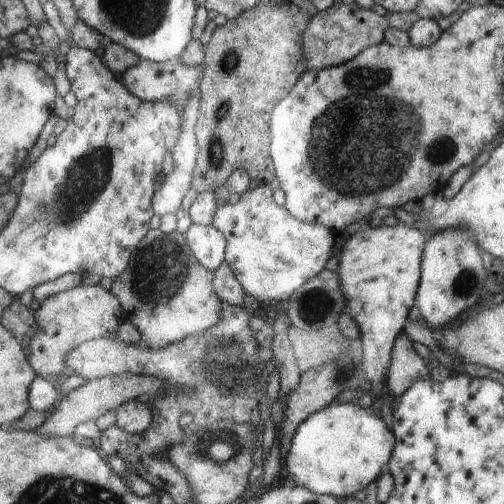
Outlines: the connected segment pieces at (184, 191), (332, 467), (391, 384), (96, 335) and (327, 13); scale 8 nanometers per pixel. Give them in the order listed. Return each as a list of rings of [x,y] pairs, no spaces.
[[[201,84],[198,88],[195,88],[192,92],[190,100],[187,102],[184,114],[184,132],[179,134],[179,142],[174,146],[174,156],[176,161],[176,168],[172,174],[162,177],[161,186],[155,193],[155,212],[163,217],[164,215],[176,214],[180,208],[184,208],[185,199],[188,196],[188,192],[193,189],[193,183],[195,178],[195,170],[199,163],[199,156],[201,153],[201,146],[199,143],[199,136],[197,135],[197,126],[200,120],[201,108],[202,108],[203,90]]]
[[[334,399],[324,410],[311,414],[296,429],[285,460],[285,472],[290,484],[301,484],[319,495],[345,499],[366,488],[381,476],[394,454],[395,433],[386,427],[382,418],[371,410],[354,404],[340,404]]]
[[[406,334],[396,339],[391,362],[391,373],[388,373],[387,384],[390,396],[394,400],[402,396],[418,379],[430,376],[423,358],[418,355]]]
[[[100,284],[80,285],[48,297],[42,302],[36,314],[40,332],[30,344],[31,354],[29,356],[36,372],[40,376],[52,380],[57,379],[60,374],[64,374],[64,370],[68,366],[66,356],[80,348],[81,344],[98,340],[100,337],[117,338],[117,332],[126,317],[119,297],[112,290],[106,290]]]
[[[357,2],[334,3],[312,19],[304,34],[303,47],[307,67],[309,70],[318,70],[348,62],[367,46],[384,42],[387,27],[387,18],[376,15],[373,10],[362,8]]]

